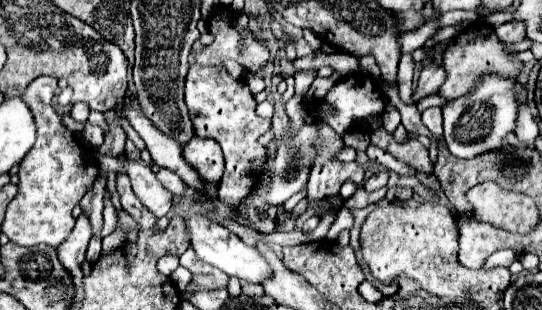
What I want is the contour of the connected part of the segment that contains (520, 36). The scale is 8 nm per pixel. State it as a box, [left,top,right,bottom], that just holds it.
[494,22,524,42]

